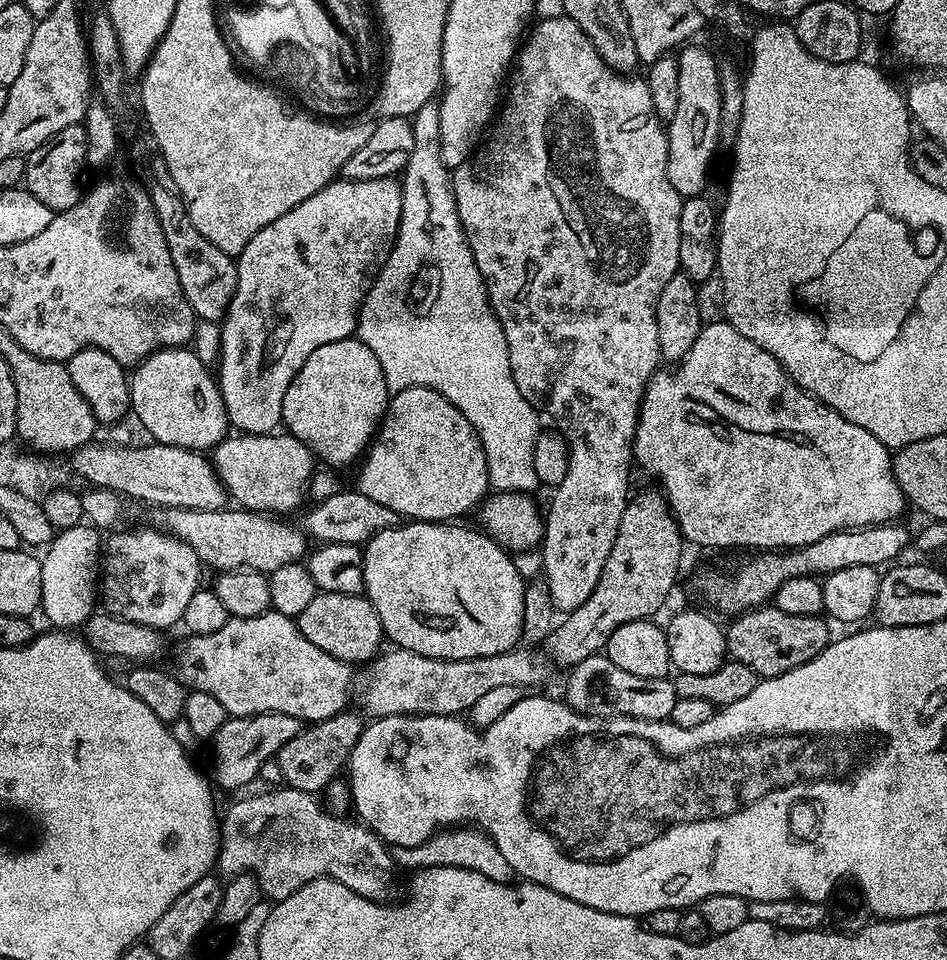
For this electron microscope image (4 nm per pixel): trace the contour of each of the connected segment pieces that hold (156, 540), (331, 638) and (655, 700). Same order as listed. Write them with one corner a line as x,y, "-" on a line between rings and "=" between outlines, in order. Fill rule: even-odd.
132,528
129,532
116,530
107,537
102,548
102,571
98,576
98,592
102,597
103,607
112,616
122,618
126,622
138,622
142,626
150,626
161,630
169,630
183,621
186,614
186,606
190,598
199,592
202,587
200,571
202,565
198,554
190,550
186,542
182,542
177,536
153,528
=
317,591
314,602
310,602
310,606
306,606
306,610
295,617
295,621
302,634
306,634
306,642
314,642
318,650
326,650
326,654
338,658
343,664
367,665
381,651
380,643
386,640
382,622
374,606
363,594
351,596
=
607,654
582,658
582,662
571,665
563,695
566,703
585,716
634,716
638,720
668,720
677,700
675,683
668,676
662,678
638,678
610,662

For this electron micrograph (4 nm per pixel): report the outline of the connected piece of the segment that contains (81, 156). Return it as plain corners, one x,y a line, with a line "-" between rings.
83,123
66,126
66,130
58,130
58,134
46,138
42,146
28,153
23,187
34,194
34,198
38,198
38,202
46,205
53,214
65,212
80,201
80,175
87,164
87,134

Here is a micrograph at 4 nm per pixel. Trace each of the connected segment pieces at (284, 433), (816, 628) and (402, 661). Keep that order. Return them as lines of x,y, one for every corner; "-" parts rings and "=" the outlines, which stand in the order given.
287,430
277,431
267,436
250,436
247,434
229,434
222,443
211,449
210,459
216,469
218,478
224,483
225,493
237,500
241,509
265,514
284,514
292,512
304,500
304,491
308,488
308,479
312,476
312,451
=
775,606
749,608
737,615
732,625
727,625
724,637
728,656
750,666
761,678
781,676
822,654
829,646
826,622
823,615
786,614
=
517,646
502,654
465,660
430,658
405,648
393,647
392,652
385,651
379,658
373,659
367,669
368,677
360,692
360,700
365,708
363,711
372,718
460,716
472,709
478,698
483,698
488,691
495,690
498,686
531,689
531,684
542,683
554,671
554,665
547,655
539,651
531,652
524,647

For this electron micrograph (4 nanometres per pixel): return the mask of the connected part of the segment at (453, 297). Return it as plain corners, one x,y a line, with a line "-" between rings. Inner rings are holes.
433,102
422,106
416,115
411,117
412,133
414,134
414,150
410,150
408,161
402,173
402,214
400,225
396,231
396,241
392,244
388,257
380,265
372,285
364,293
364,300
360,304
360,310
356,318
355,335
373,352
374,358
378,358
378,366
382,366
382,374
386,378
386,386
389,393
395,394
407,388
429,388
442,398
446,398
459,410
470,422
470,426
476,432
486,456
486,470
488,471
489,485
497,492
527,492
535,493
535,488
541,487
538,475
534,472
534,446
537,436
542,432
540,420
536,417
537,409
526,398
522,398
518,386
514,386
514,378
510,374
510,354
506,350
506,334
498,322
498,318
492,309
492,303
488,300
488,288
484,284
482,274
474,262
474,254
468,245
468,239
464,233
462,222
458,218
458,206
454,202
454,190
452,189
452,172
442,162
442,150
440,149
440,131
438,130
438,118
440,117
439,103

